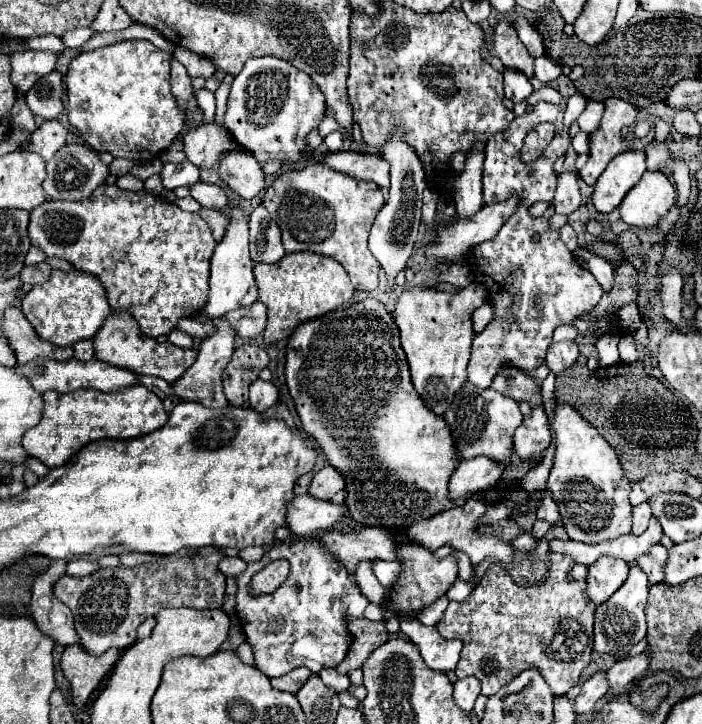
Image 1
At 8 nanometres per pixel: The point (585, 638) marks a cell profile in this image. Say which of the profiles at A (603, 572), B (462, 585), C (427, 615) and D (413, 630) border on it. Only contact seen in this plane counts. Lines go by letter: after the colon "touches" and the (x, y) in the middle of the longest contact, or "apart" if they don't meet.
A: touches (586, 596)
B: touches (464, 598)
C: touches (442, 614)
D: touches (451, 639)

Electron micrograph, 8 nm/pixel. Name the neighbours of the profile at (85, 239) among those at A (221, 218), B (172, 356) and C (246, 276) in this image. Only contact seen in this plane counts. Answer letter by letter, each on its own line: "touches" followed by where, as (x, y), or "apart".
A: touches (208, 226)
B: touches (136, 322)
C: touches (209, 276)

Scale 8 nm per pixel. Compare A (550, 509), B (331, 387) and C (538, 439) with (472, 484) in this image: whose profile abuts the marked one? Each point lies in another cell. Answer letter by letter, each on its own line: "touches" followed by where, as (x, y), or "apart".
A: apart
B: touches (448, 486)
C: apart

